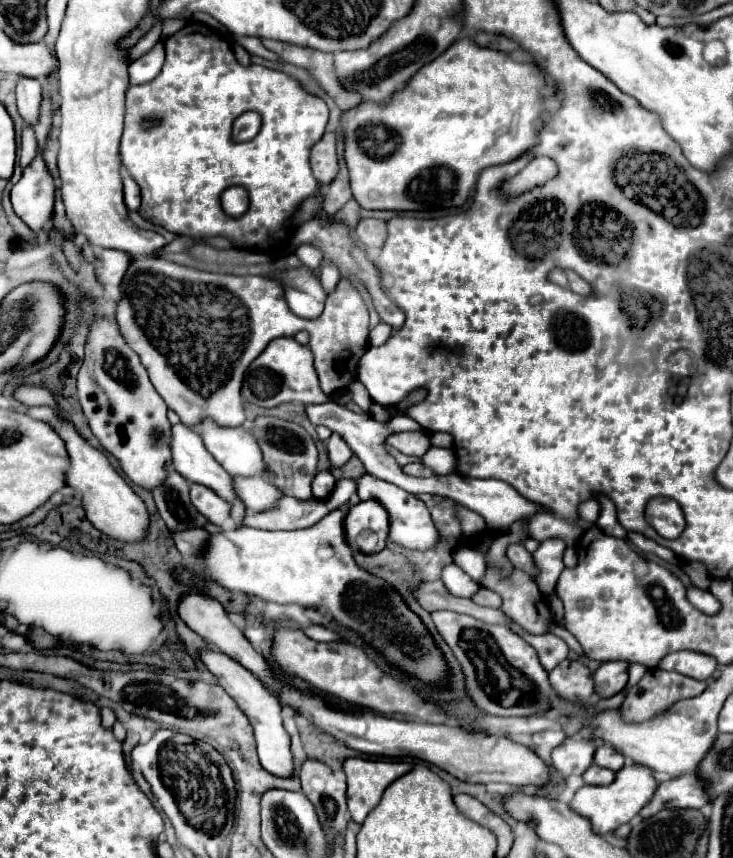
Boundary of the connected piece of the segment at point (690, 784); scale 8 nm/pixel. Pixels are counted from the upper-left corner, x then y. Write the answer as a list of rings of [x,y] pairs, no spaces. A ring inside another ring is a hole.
[[[685,774],[659,784],[653,800],[641,810],[641,818],[657,814],[661,808],[703,808],[707,804],[709,798],[705,796],[705,784],[693,774]]]

